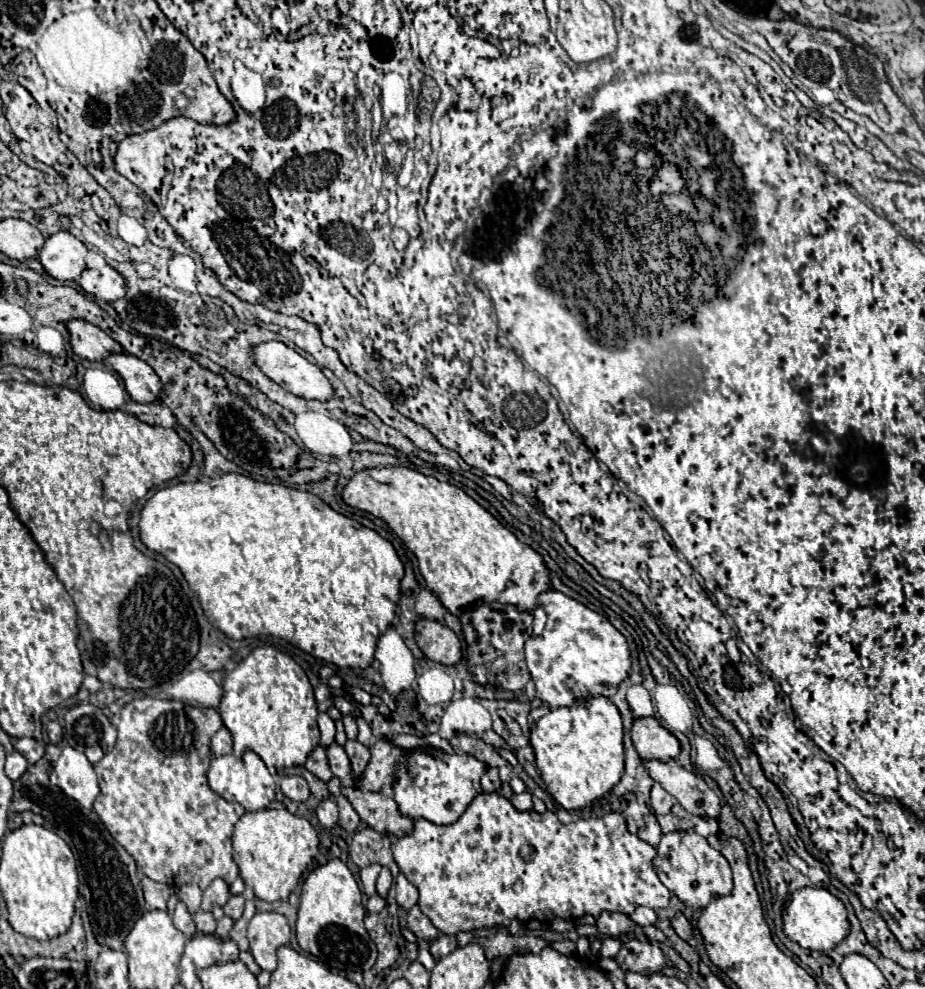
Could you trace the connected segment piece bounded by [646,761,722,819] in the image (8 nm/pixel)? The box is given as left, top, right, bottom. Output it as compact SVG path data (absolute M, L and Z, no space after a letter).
M646 761L646 769L650 777L676 797L688 813L700 817L706 815L710 819L720 817L720 799L702 777L686 771L676 761Z

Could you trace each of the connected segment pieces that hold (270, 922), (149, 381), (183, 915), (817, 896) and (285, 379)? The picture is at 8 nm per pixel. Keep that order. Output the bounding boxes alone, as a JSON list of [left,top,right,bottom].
[[248,911,290,971],[106,353,162,403],[174,901,196,937],[784,887,850,951],[254,341,334,401]]

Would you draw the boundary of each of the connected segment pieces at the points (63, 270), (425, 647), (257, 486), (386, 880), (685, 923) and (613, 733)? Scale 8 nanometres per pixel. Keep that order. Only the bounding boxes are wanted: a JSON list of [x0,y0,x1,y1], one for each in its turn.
[[38,231,88,281],[416,619,462,665],[140,473,404,669],[376,867,392,899],[672,913,692,941],[530,697,624,809]]

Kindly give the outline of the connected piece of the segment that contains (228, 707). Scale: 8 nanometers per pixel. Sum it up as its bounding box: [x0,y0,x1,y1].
[218,647,320,769]

